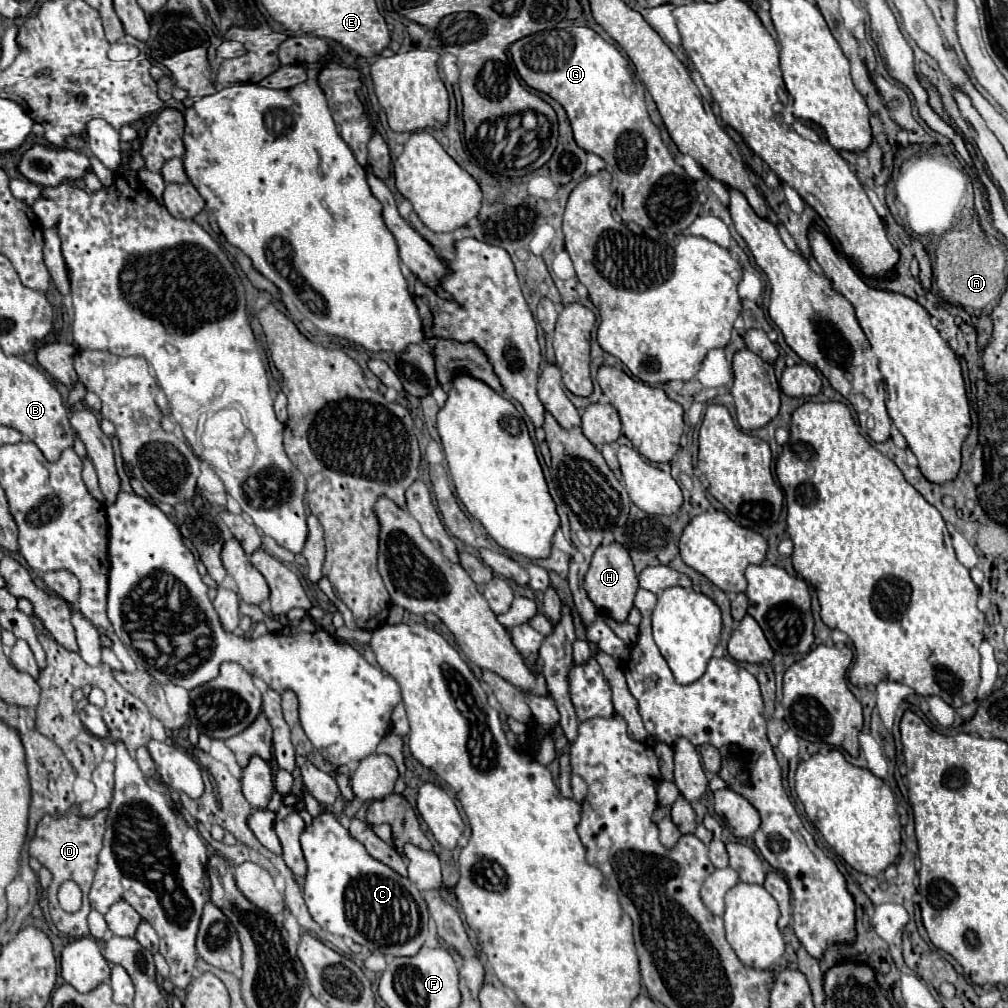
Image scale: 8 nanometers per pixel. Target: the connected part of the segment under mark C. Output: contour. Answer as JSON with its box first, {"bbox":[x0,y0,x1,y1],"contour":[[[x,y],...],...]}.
{"bbox":[301,813,429,957],"contour":[[[321,813],[305,827],[301,847],[307,861],[303,885],[305,903],[311,917],[329,933],[351,937],[369,951],[383,955],[411,957],[419,953],[427,939],[429,909],[417,887],[387,865],[371,859],[365,847],[351,839],[349,831],[331,815]]]}

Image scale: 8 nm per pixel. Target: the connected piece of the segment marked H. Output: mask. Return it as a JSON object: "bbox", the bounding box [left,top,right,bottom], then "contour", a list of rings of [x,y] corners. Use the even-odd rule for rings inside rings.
{"bbox":[585,543,639,623],"contour":[[[619,543],[597,547],[597,551],[593,553],[589,571],[585,575],[585,591],[587,591],[589,599],[593,601],[593,605],[601,613],[607,613],[615,621],[623,623],[623,621],[627,621],[627,615],[633,609],[633,599],[635,599],[637,589],[639,589],[637,575],[633,571],[633,563],[631,563],[631,557],[627,555],[627,551],[623,551],[623,547],[619,547]]]}

